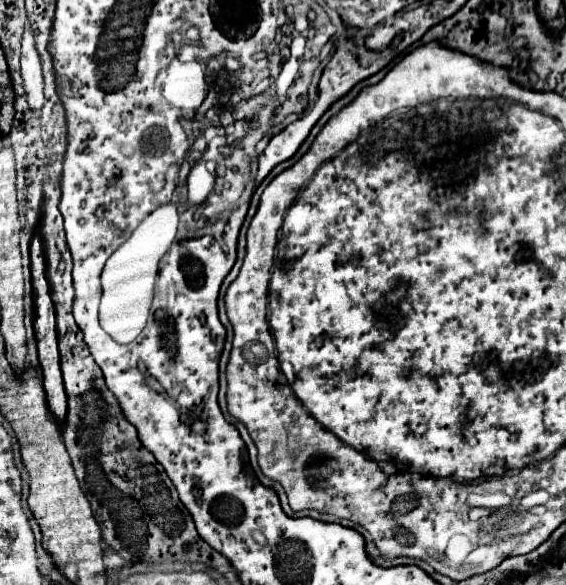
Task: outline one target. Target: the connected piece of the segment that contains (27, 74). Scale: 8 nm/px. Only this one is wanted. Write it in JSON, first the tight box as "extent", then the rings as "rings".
{"extent":[21,28,43,116],"rings":[[[25,28],[23,34],[23,50],[21,50],[21,78],[25,88],[25,98],[29,108],[41,116],[43,108],[43,74],[41,74],[41,60],[35,52],[35,36],[31,28]]]}

